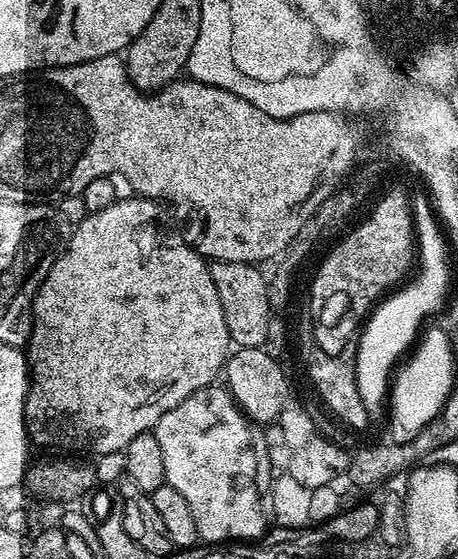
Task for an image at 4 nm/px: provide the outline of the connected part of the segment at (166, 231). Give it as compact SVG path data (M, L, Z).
M131 197L132 199L117 198L106 209L101 211L93 211L85 215L82 222L75 224L72 236L68 242L68 248L58 257L58 261L54 261L54 265L50 269L50 273L42 281L42 285L38 289L36 299L32 302L32 335L26 344L26 358L28 360L28 369L30 372L30 382L28 384L28 396L26 397L26 405L24 406L24 424L28 427L28 438L33 444L36 443L40 447L48 447L53 443L56 447L69 447L72 451L93 451L93 456L99 457L106 454L114 454L123 452L126 445L130 445L130 441L134 441L134 437L138 437L142 433L152 431L156 422L162 417L162 413L170 413L170 409L174 409L174 405L178 405L182 401L186 401L186 397L190 397L190 393L194 393L203 387L213 386L217 382L216 379L221 378L222 372L225 370L228 357L230 354L230 340L228 338L228 330L226 329L226 317L222 317L222 301L218 301L218 289L214 289L214 281L212 280L212 272L209 264L203 255L184 241L183 234L179 230L176 231L172 227L168 227L168 223L164 220L161 204L154 199L145 199L143 197Z

